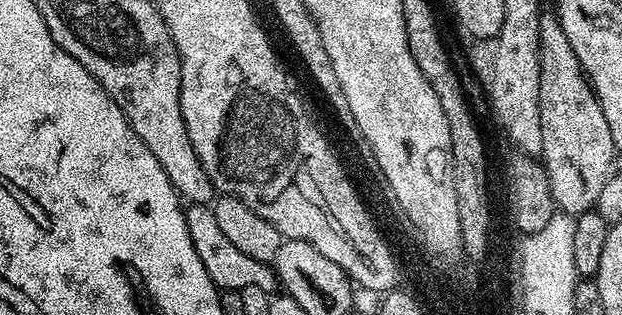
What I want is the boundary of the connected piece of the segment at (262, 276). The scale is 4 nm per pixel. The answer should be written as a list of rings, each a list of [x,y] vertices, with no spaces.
[[[189,204],[185,208],[185,221],[187,230],[191,234],[191,242],[195,246],[195,254],[199,254],[199,262],[203,262],[203,270],[211,278],[211,282],[218,288],[227,292],[240,292],[247,286],[259,286],[259,290],[267,290],[271,294],[276,293],[279,281],[272,263],[247,258],[243,250],[239,250],[223,230],[215,222],[215,214],[209,204]]]

